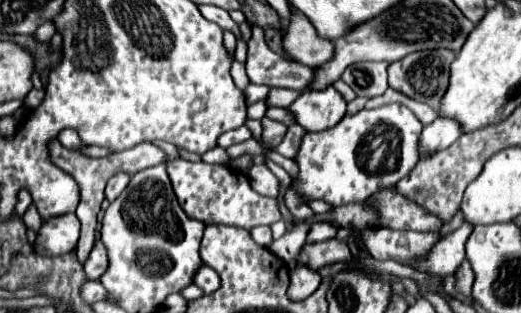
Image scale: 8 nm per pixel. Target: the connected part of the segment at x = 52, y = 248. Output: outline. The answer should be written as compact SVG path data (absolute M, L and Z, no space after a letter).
M61 215L43 221L33 251L47 257L57 257L69 253L77 247L79 241L79 219L75 215Z

